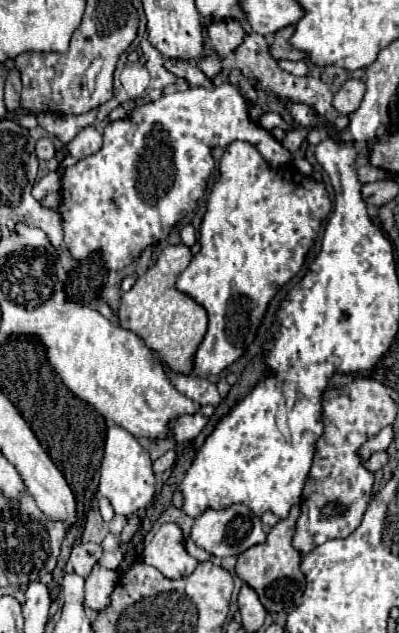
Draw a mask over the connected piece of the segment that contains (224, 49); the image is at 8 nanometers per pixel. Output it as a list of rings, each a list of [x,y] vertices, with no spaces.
[[[230,18],[230,22],[208,22],[206,28],[208,28],[208,38],[210,38],[212,48],[222,58],[230,54],[232,50],[236,50],[236,46],[240,46],[246,34],[242,24],[234,22],[234,18]]]

